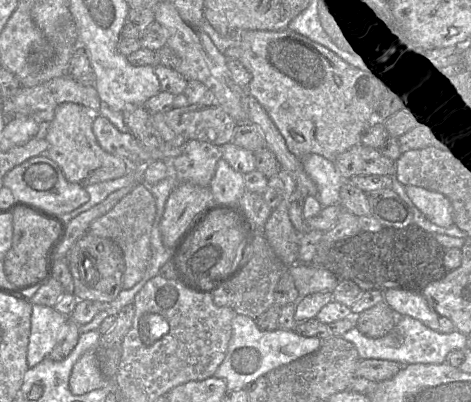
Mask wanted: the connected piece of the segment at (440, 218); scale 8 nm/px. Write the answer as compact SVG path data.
M414 185L406 186L406 190L413 203L432 223L442 227L455 224L453 207L446 195Z

